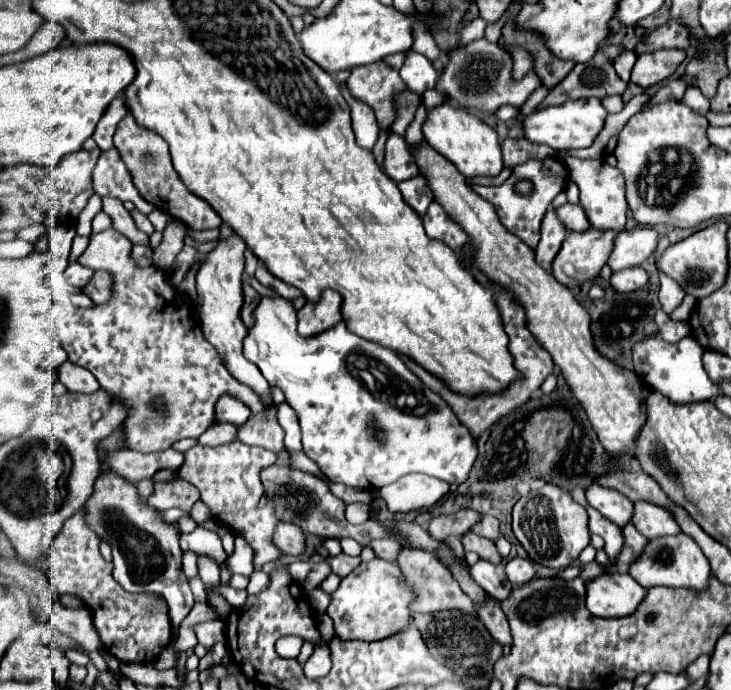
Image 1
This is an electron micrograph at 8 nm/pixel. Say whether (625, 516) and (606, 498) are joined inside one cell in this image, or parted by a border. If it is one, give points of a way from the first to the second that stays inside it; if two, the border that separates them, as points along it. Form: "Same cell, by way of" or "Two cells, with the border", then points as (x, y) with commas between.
Same cell, by way of (615, 511)

